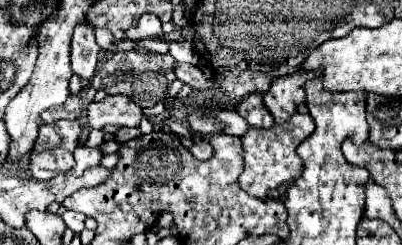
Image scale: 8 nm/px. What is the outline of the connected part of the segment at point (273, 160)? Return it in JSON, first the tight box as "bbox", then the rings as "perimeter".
{"bbox":[239,113,315,199],"perimeter":[[[295,113],[283,125],[273,125],[265,131],[259,127],[251,127],[245,135],[241,135],[243,143],[243,173],[239,175],[239,187],[259,199],[267,199],[267,189],[279,187],[283,181],[297,179],[301,175],[301,157],[297,155],[299,143],[309,137],[315,129],[311,115]]]}

